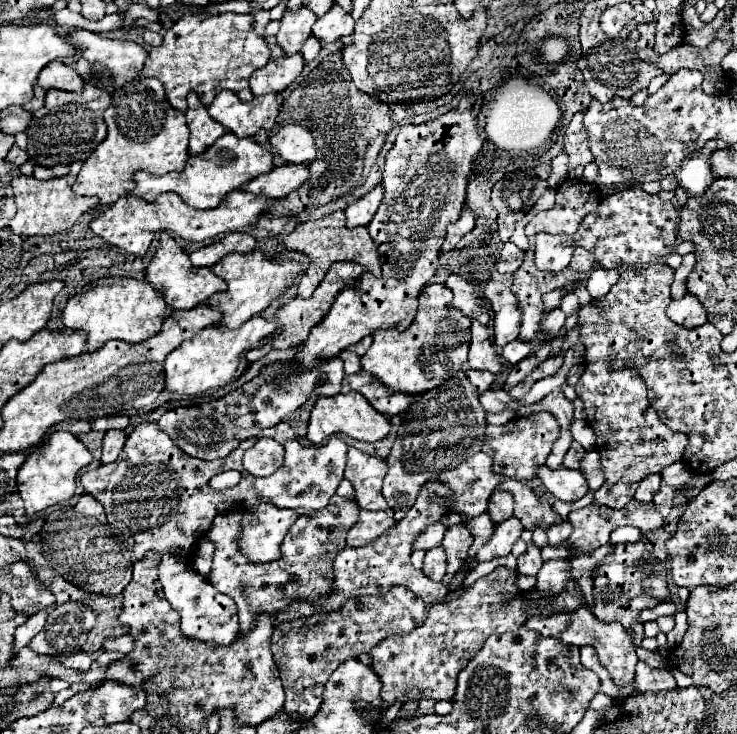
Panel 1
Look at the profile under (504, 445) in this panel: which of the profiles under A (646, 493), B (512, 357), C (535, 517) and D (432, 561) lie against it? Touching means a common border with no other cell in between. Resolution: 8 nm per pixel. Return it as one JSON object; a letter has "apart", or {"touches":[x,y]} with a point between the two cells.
{"A":"apart","B":"apart","C":{"touches":[515,478]},"D":"apart"}

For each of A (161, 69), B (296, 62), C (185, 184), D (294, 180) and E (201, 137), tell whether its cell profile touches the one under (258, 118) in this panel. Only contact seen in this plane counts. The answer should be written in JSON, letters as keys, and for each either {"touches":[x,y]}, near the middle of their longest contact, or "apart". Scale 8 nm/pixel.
{"A":{"touches":[233,93]},"B":{"touches":[266,93]},"C":{"touches":[237,135]},"D":"apart","E":{"touches":[215,120]}}

